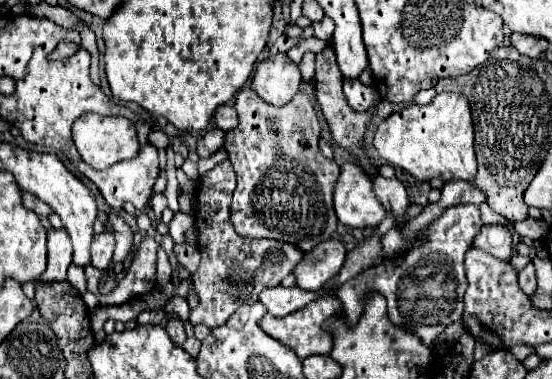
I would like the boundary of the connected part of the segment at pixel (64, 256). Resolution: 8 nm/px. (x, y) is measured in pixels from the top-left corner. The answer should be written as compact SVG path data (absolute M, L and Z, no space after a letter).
M48 230L48 266L40 278L42 280L66 280L66 270L70 262L72 262L72 244L70 244L66 230Z

